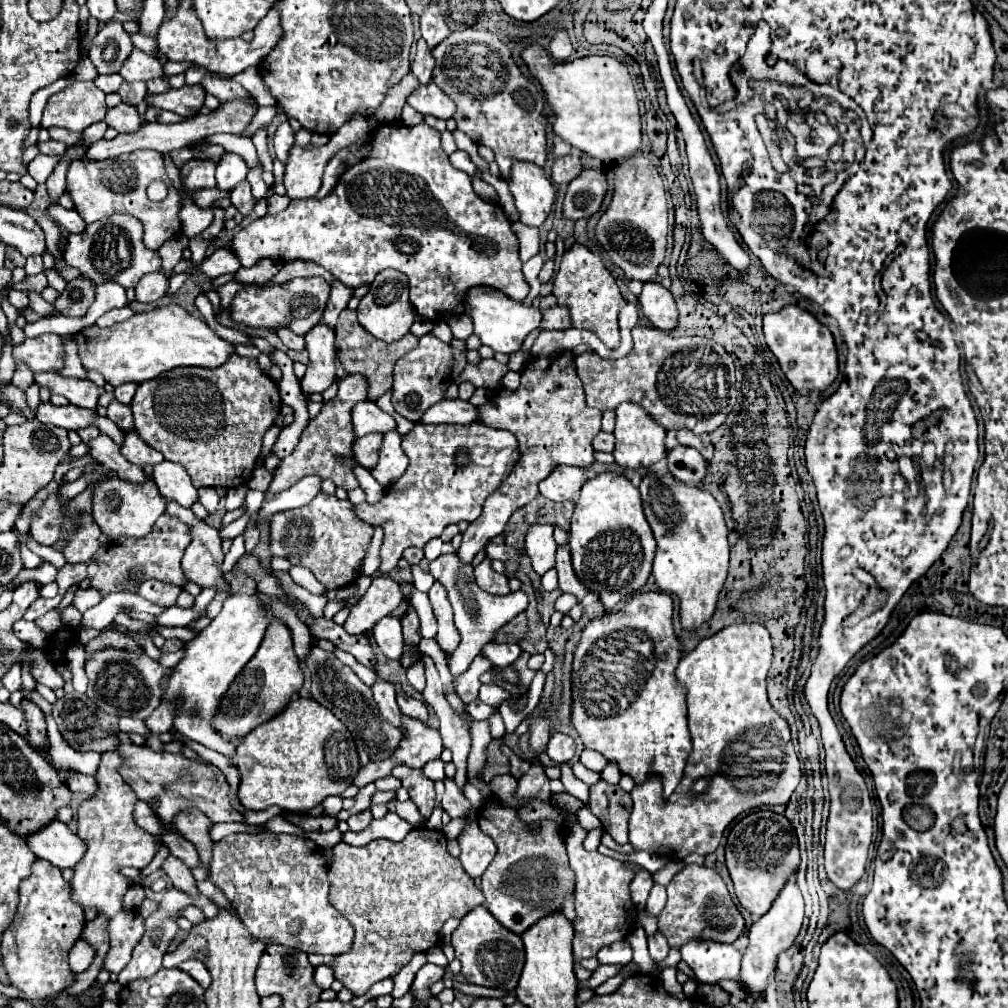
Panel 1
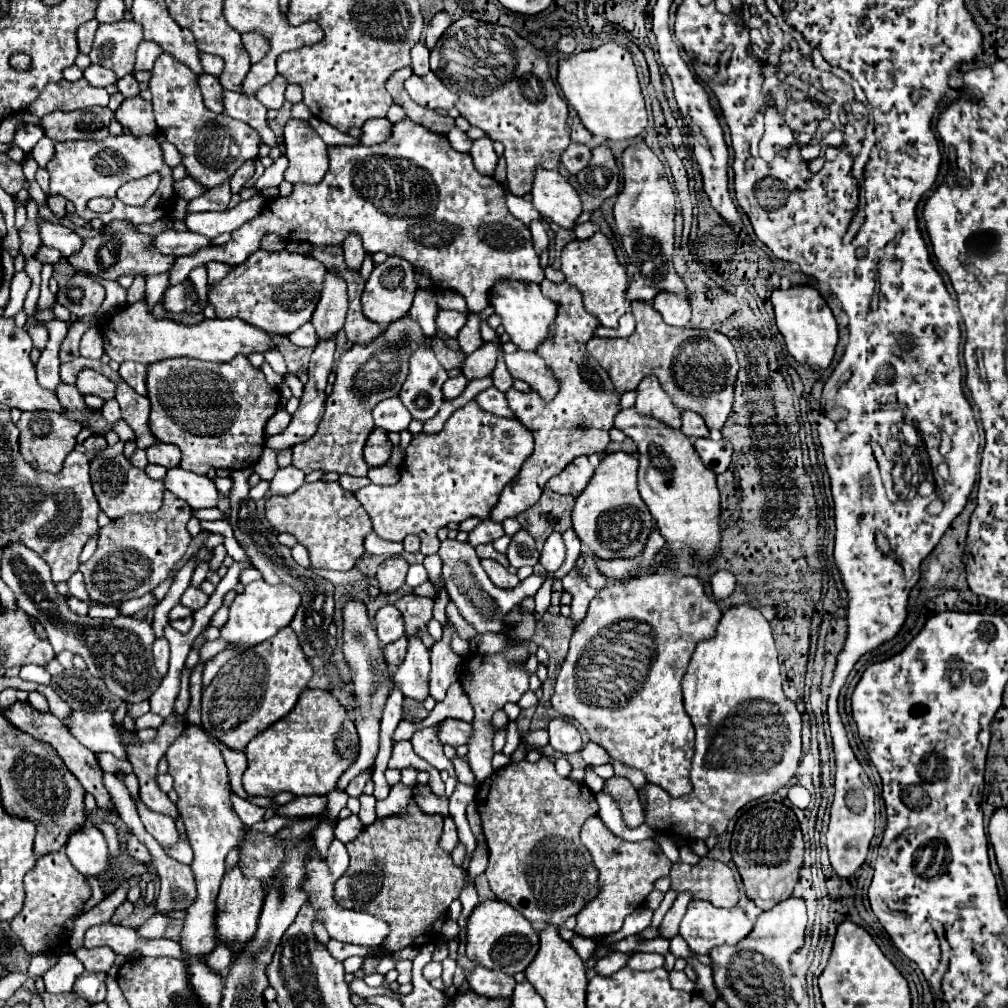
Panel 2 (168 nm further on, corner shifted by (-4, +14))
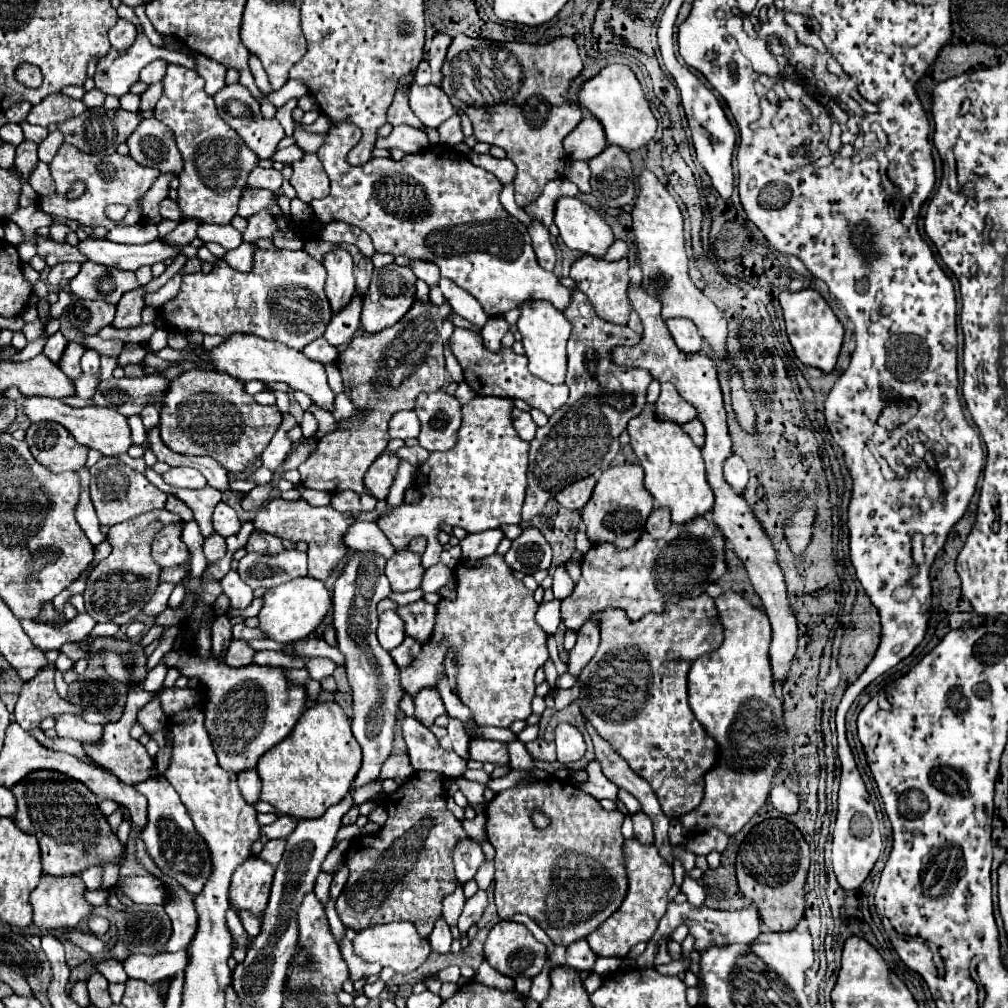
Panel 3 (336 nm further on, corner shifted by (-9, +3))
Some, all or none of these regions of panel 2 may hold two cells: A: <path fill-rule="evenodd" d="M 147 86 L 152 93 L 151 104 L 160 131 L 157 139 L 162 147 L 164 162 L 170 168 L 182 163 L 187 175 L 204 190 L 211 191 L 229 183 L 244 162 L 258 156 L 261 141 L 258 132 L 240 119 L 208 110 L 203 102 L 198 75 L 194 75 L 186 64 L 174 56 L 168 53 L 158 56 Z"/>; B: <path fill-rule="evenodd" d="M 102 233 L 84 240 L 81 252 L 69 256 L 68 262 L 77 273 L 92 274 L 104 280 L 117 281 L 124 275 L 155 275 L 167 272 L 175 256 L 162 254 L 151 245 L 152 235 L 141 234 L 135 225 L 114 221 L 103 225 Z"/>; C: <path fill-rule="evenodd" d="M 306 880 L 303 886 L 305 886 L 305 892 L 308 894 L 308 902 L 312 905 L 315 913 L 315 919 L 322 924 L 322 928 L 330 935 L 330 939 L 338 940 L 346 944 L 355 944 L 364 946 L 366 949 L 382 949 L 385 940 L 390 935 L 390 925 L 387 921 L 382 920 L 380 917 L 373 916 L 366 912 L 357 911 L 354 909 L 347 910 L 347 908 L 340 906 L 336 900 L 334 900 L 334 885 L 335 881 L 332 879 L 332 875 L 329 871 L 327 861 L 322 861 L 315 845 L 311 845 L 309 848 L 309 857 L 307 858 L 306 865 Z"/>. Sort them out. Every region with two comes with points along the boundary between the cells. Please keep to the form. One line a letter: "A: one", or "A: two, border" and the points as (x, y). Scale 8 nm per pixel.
A: two, border (160, 133), (175, 147), (180, 155), (181, 162)
B: one
C: one

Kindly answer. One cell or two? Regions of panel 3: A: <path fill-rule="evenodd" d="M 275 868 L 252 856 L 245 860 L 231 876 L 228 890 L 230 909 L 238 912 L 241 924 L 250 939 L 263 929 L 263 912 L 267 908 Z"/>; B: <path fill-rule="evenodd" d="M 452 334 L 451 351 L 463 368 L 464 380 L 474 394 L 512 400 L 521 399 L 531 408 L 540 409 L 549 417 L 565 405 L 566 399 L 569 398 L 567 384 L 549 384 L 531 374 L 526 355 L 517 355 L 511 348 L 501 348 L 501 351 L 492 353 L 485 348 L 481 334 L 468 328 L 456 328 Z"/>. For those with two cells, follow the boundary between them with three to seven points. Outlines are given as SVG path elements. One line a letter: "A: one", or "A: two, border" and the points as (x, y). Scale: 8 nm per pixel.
A: two, border (238, 912), (243, 908), (253, 915), (260, 914)
B: one

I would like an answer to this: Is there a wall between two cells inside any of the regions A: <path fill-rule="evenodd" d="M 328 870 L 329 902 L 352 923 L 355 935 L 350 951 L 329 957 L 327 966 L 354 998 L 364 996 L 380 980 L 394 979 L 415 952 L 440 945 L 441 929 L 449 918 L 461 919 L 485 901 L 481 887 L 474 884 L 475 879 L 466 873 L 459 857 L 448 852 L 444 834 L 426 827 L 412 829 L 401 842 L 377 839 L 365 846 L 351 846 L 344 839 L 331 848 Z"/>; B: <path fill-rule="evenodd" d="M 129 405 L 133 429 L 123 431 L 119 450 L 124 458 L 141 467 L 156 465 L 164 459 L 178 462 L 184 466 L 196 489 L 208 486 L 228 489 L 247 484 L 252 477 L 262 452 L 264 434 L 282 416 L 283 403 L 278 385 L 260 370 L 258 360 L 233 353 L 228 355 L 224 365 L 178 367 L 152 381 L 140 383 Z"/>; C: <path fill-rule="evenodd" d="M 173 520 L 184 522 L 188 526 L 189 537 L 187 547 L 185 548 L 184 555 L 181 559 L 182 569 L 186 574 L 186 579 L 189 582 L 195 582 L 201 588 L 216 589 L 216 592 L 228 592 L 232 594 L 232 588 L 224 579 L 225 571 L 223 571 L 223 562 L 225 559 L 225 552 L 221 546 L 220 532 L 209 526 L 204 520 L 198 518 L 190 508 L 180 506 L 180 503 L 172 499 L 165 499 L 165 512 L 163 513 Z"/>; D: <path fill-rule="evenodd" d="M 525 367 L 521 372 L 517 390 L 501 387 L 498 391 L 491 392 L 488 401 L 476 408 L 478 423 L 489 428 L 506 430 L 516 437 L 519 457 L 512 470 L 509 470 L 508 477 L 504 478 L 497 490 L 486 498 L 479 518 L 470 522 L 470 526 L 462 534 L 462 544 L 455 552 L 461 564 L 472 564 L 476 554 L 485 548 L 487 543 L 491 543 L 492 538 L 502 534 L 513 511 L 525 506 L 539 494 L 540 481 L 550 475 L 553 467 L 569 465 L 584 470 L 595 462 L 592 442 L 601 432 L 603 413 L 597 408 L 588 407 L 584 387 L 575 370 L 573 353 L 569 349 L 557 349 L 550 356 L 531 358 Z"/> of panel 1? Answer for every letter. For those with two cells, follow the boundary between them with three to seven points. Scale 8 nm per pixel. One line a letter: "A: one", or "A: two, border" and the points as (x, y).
A: one
B: two, border (133, 428), (151, 447), (157, 449), (164, 458)
C: one
D: one

